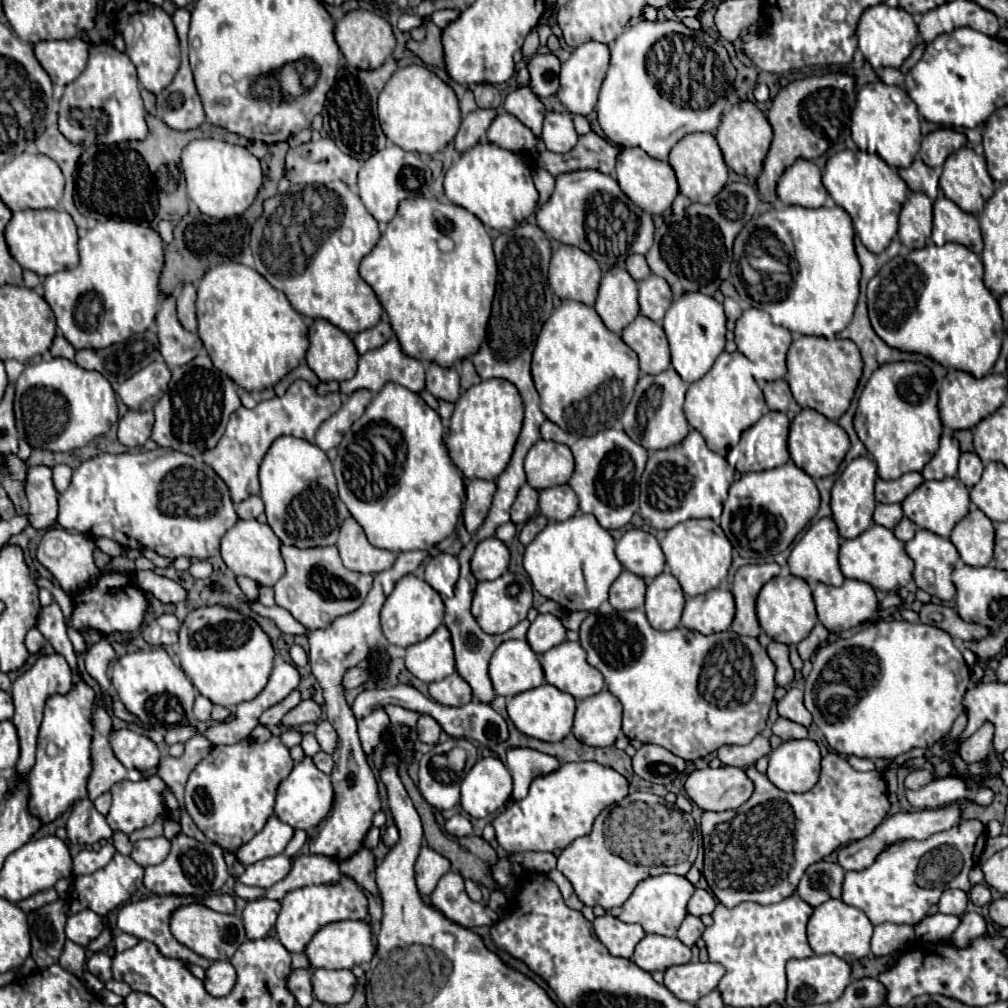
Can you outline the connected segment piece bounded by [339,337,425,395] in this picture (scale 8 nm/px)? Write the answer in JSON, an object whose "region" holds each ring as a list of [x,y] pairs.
{"region":[[[391,337],[383,347],[375,349],[375,351],[367,351],[367,355],[361,355],[359,359],[361,361],[359,361],[359,369],[357,369],[355,377],[349,379],[349,381],[343,381],[339,385],[339,391],[345,393],[345,395],[351,395],[351,393],[355,393],[359,389],[367,389],[367,391],[371,391],[375,395],[375,393],[381,391],[381,387],[387,381],[407,385],[413,393],[421,393],[425,389],[425,367],[423,367],[423,363],[403,355],[403,351],[399,347],[399,341],[395,337]]]}

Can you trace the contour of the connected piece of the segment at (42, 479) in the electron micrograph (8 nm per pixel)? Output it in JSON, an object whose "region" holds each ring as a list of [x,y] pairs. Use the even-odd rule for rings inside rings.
{"region":[[[45,465],[27,467],[27,499],[29,523],[37,531],[45,531],[57,523],[57,489],[53,487],[51,469]]]}

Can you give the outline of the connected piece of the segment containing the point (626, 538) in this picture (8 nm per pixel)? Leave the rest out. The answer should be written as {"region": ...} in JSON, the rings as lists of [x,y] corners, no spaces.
{"region":[[[629,529],[619,539],[615,553],[627,571],[643,579],[653,579],[665,569],[665,557],[659,541],[641,529]]]}

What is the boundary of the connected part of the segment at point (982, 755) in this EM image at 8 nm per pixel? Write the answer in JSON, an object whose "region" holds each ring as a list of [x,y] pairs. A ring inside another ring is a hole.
{"region":[[[985,723],[981,725],[969,739],[961,743],[959,755],[965,763],[979,763],[985,761],[993,743],[993,725]]]}

